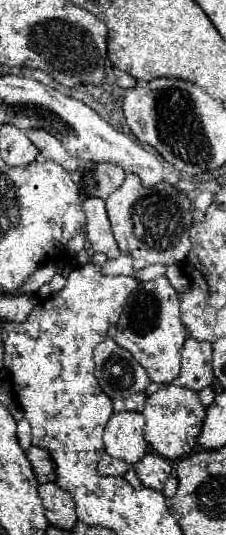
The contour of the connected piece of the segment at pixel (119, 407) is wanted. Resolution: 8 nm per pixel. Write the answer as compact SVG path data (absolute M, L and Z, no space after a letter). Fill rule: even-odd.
M133 394L133 396L129 396L129 398L125 398L125 400L115 400L113 404L115 404L115 414L117 412L141 412L143 410L143 402L145 402L145 394Z

